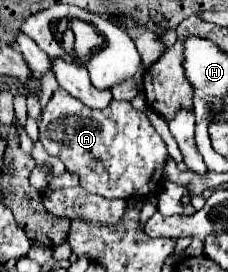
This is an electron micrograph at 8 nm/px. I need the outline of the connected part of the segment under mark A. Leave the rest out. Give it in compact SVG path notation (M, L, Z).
M58 88L50 98L48 106L42 110L42 118L38 126L40 126L40 142L44 150L50 156L58 156L64 162L66 170L72 176L80 178L80 186L86 192L104 198L122 198L122 200L138 196L138 198L148 198L154 206L158 206L158 192L164 182L164 166L166 166L168 150L164 140L152 128L148 116L144 112L134 110L130 102L112 100L108 108L92 110L84 106L80 100L72 98L66 90Z

